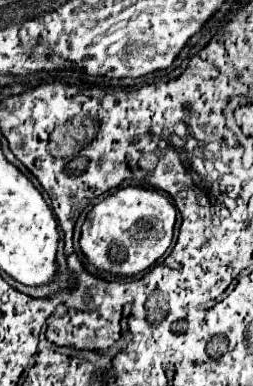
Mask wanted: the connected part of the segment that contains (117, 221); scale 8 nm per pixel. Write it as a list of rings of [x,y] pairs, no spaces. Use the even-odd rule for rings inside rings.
[[[124,187],[94,205],[88,213],[82,227],[80,247],[86,261],[98,271],[116,277],[134,277],[150,269],[166,253],[172,243],[174,221],[176,207],[166,195],[144,187]]]

